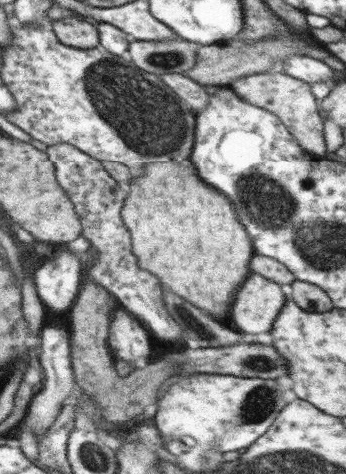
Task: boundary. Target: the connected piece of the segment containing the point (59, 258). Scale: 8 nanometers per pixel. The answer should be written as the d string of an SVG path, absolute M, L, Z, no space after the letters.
M65 246L54 247L53 258L45 260L31 273L39 301L49 312L61 314L78 294L81 264Z

